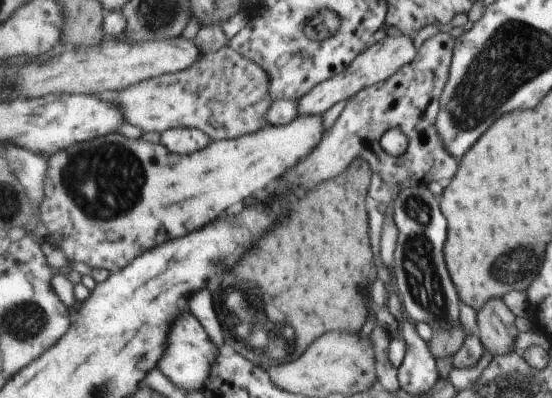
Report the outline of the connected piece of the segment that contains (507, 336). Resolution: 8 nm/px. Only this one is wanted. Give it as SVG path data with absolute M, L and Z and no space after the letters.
M493 298L478 311L478 327L486 349L495 356L512 352L521 333L518 315L504 298Z

